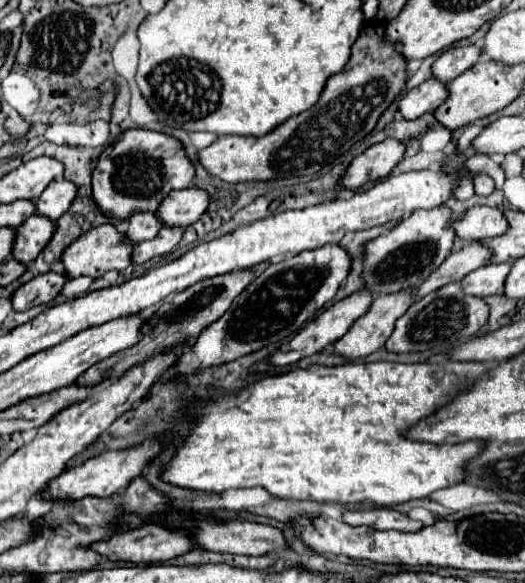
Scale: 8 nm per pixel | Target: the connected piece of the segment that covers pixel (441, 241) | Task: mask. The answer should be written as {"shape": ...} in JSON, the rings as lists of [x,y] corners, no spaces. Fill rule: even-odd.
{"shape":[[[447,206],[415,210],[387,234],[381,234],[379,238],[365,244],[363,286],[371,288],[373,298],[399,292],[413,284],[421,284],[433,270],[441,266],[441,262],[451,254],[455,240],[455,230],[451,230],[451,218],[453,212]]]}

